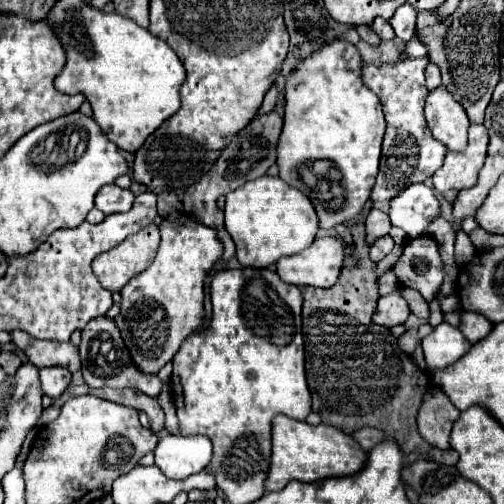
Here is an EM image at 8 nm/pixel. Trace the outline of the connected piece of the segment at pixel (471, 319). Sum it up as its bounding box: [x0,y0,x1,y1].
[458,311,492,343]

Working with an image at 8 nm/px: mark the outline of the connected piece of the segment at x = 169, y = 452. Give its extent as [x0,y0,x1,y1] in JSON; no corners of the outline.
[154,435,212,479]

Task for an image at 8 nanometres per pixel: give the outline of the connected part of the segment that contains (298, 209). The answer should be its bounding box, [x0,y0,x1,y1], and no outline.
[224,175,318,267]

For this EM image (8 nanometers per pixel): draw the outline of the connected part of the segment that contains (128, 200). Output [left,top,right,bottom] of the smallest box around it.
[96,185,134,215]

